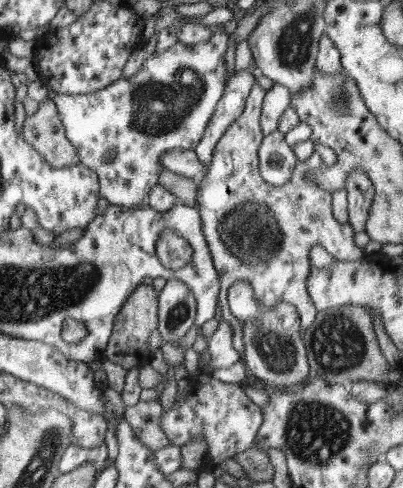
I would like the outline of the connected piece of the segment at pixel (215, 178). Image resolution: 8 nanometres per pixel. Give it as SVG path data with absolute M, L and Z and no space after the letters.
M255 84L249 92L242 113L218 139L211 163L202 180L198 180L198 193L196 193L196 208L200 212L200 219L203 220L203 232L207 236L211 258L218 269L219 281L222 284L221 304L218 309L219 319L230 323L232 347L241 355L247 345L244 326L230 311L227 303L228 289L233 283L248 281L254 290L256 300L266 309L279 306L281 303L294 305L298 308L303 318L304 329L306 329L312 325L318 311L308 291L308 278L312 273L311 251L313 247L324 247L338 260L357 260L364 254L363 249L355 243L354 229L351 224L340 223L336 219L333 192L320 189L314 181L308 178L308 171L323 166L330 168L336 164L337 156L331 148L316 145L312 156L306 162L299 162L296 165L290 181L286 184L276 187L263 178L262 170L259 168L259 148L263 143L262 109L265 98L266 91Z

